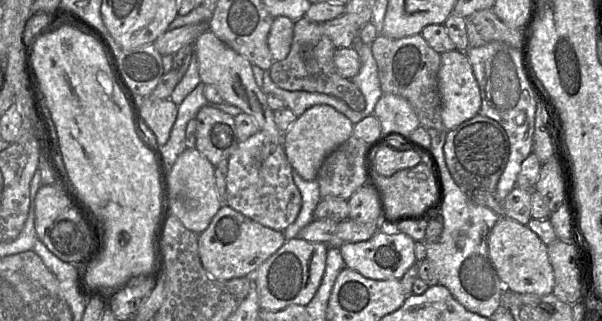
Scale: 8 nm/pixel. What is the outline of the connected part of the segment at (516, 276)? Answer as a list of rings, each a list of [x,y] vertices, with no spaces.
[[[506,216],[500,217],[488,235],[487,245],[491,263],[506,289],[535,295],[553,292],[554,271],[547,245],[527,225]]]

